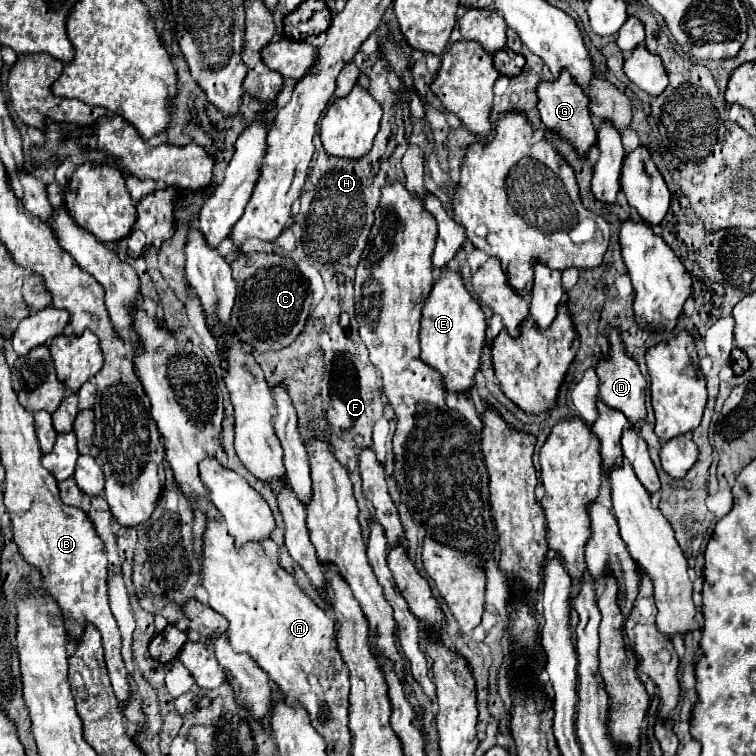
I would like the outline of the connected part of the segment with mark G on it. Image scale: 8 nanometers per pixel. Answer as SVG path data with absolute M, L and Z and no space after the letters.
M562 72L554 82L540 82L538 86L538 112L544 126L556 134L560 134L580 158L586 158L590 148L596 144L596 128L588 110L588 98L580 86L570 78L568 72Z

